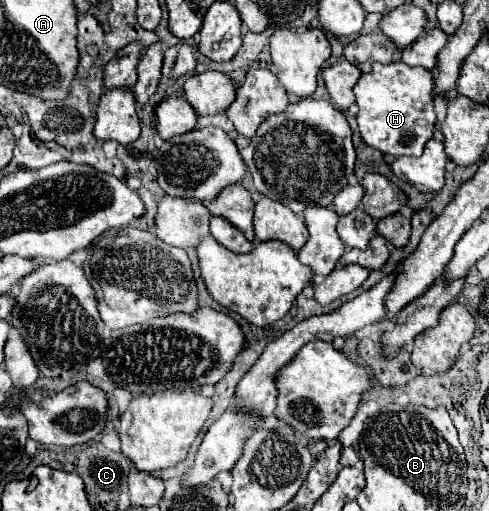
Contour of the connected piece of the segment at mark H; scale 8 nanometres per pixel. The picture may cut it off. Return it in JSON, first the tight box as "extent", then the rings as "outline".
{"extent":[354,61,436,157],"outline":[[[402,61],[380,65],[374,63],[370,73],[360,75],[354,87],[358,111],[358,127],[364,143],[392,155],[392,157],[420,157],[424,145],[432,139],[436,115],[432,109],[434,77],[432,71],[422,67],[410,67]]]}

